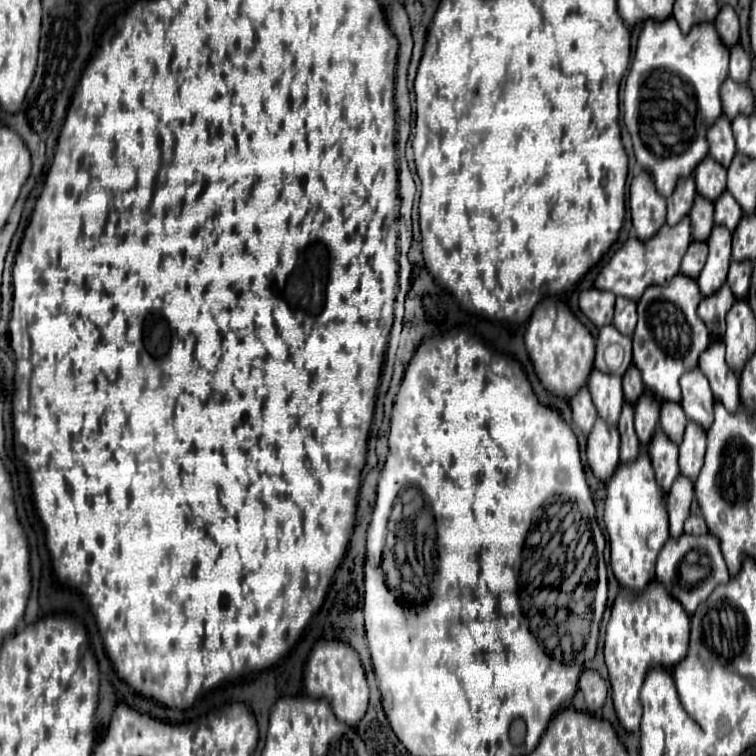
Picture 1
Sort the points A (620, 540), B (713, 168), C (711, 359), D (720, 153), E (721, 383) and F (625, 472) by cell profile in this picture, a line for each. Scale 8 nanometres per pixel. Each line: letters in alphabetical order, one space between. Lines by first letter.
A F
B
C E
D

